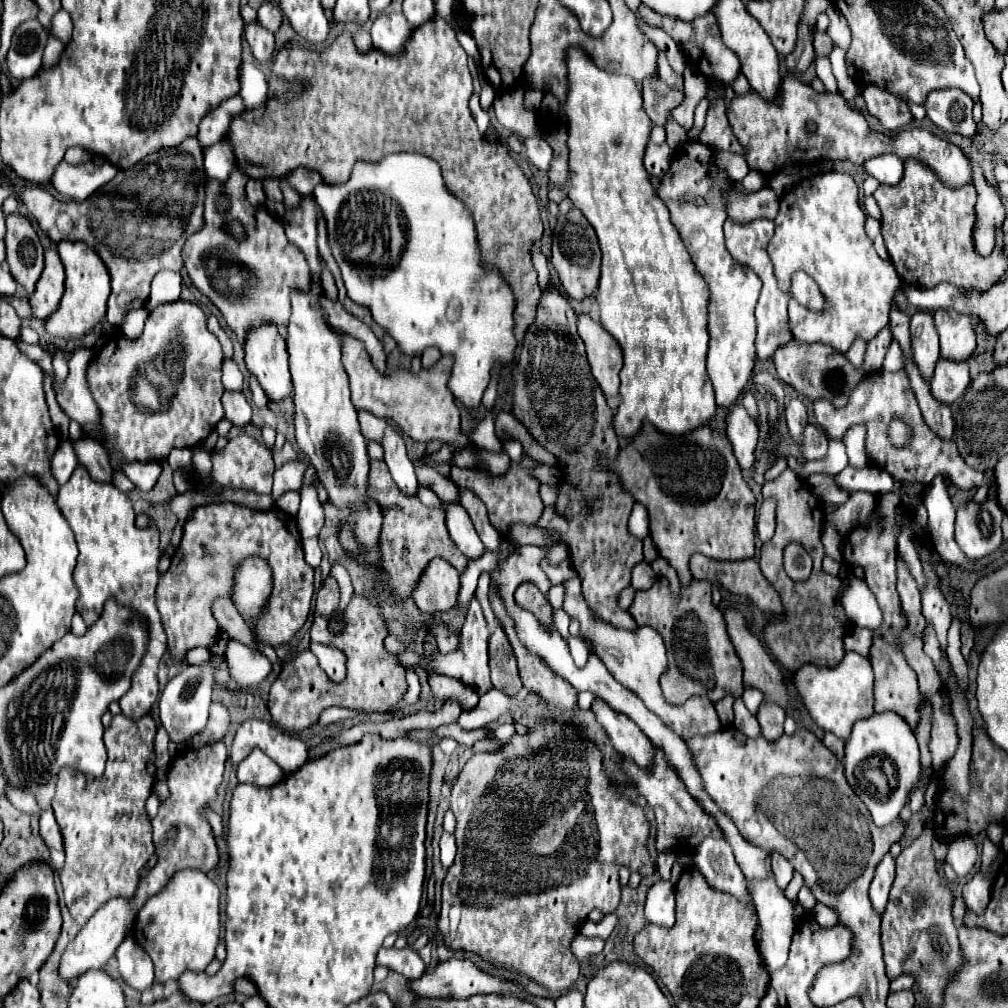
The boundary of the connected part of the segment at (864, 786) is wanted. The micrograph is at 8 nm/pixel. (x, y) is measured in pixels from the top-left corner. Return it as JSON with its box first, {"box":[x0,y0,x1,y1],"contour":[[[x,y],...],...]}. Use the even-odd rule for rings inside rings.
{"box":[843,711,921,827],"contour":[[[893,711],[873,713],[873,717],[855,721],[855,725],[851,729],[851,737],[845,743],[843,767],[845,767],[845,777],[851,785],[851,789],[867,805],[867,809],[873,817],[873,823],[877,827],[885,827],[899,817],[903,805],[909,799],[911,789],[915,787],[915,783],[921,777],[919,745],[917,745],[915,733],[905,723],[905,719]],[[879,771],[887,779],[887,787],[885,787],[883,795],[877,789]]]}

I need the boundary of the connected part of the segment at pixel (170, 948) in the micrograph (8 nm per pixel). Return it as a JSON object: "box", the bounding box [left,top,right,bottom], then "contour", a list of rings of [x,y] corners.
{"box":[135,871,219,983],"contour":[[[201,871],[175,873],[163,893],[153,895],[135,919],[135,941],[147,951],[155,965],[155,979],[165,983],[183,971],[205,971],[219,943],[219,887]]]}

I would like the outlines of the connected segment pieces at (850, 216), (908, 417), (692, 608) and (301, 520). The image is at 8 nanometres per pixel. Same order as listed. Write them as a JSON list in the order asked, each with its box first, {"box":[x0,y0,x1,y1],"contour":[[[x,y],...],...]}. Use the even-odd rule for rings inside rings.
[{"box":[767,173,901,353],"contour":[[[823,173],[811,179],[805,179],[791,193],[781,197],[781,211],[775,219],[775,235],[769,241],[767,253],[775,265],[779,289],[783,293],[791,287],[791,277],[795,271],[805,271],[821,289],[827,303],[831,305],[825,313],[815,313],[789,301],[789,329],[795,341],[799,343],[823,343],[831,345],[837,353],[847,353],[855,339],[871,341],[887,323],[893,293],[901,287],[901,277],[897,275],[891,261],[883,261],[873,247],[873,241],[865,233],[865,211],[859,205],[859,189],[851,175],[847,173]]]},{"box":[813,371,985,489],"contour":[[[877,371],[877,373],[871,373],[869,377],[865,377],[851,391],[849,403],[845,407],[841,407],[841,409],[833,407],[829,401],[823,401],[823,399],[813,401],[813,419],[825,431],[825,435],[829,439],[843,439],[849,427],[863,425],[863,421],[865,421],[865,427],[867,427],[865,449],[867,449],[869,463],[883,469],[883,471],[887,471],[895,479],[929,485],[931,479],[937,473],[943,473],[943,475],[951,477],[951,481],[959,489],[973,489],[973,487],[979,487],[985,481],[985,473],[979,473],[979,471],[965,465],[965,461],[961,459],[961,455],[957,451],[955,441],[939,439],[937,433],[933,433],[923,423],[919,405],[915,401],[915,395],[911,393],[909,379],[907,379],[905,371],[897,371],[897,373]],[[891,419],[901,419],[911,427],[911,441],[907,445],[897,447],[887,437],[887,429],[889,429]]]},{"box":[629,577,743,705],"contour":[[[657,577],[649,591],[637,591],[629,613],[639,627],[649,625],[661,633],[667,645],[671,671],[665,677],[663,695],[669,705],[681,705],[693,695],[707,695],[713,703],[725,695],[741,697],[743,667],[731,645],[731,639],[727,637],[721,611],[711,605],[711,585],[707,581],[691,581],[689,587],[681,589],[679,597],[673,597],[669,593],[669,581],[665,577]]]},{"box":[295,485,323,539],"contour":[[[305,485],[301,487],[299,495],[301,495],[301,505],[295,515],[295,521],[299,525],[301,539],[317,537],[323,527],[323,507],[317,499],[317,489],[311,485]]]}]

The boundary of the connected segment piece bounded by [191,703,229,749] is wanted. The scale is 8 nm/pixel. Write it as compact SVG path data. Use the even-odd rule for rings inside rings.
M213 703L209 723L206 724L203 737L200 742L191 742L192 747L198 749L200 746L221 741L227 727L229 727L229 711L227 711L227 707L223 707L221 703Z

